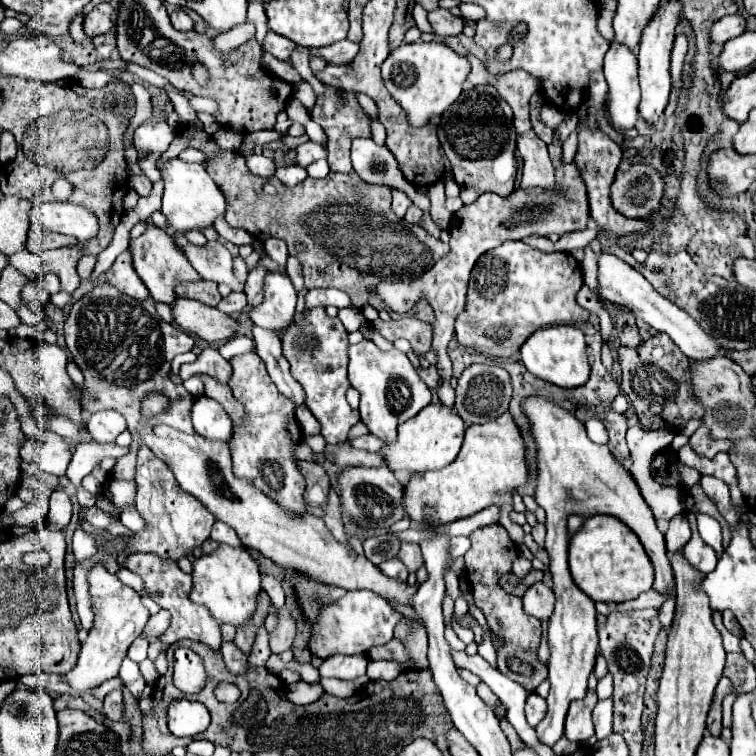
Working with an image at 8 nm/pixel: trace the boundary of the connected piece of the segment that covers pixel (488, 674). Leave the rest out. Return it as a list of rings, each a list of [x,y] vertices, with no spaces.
[[[452,650],[452,660],[458,668],[466,668],[472,674],[476,674],[482,682],[486,682],[490,686],[490,690],[500,698],[502,704],[506,704],[508,714],[506,718],[510,720],[510,724],[514,726],[514,730],[518,732],[518,736],[530,744],[530,726],[526,724],[524,718],[524,702],[528,698],[528,692],[516,684],[514,680],[510,680],[508,676],[500,674],[496,668],[492,668],[482,656],[468,656],[466,652],[458,652]]]

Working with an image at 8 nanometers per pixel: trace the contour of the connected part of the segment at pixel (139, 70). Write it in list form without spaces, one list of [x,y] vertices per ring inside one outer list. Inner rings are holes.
[[[128,64],[128,70],[130,70],[132,74],[136,74],[140,80],[144,80],[144,82],[148,82],[148,84],[152,84],[152,86],[158,86],[158,88],[164,88],[164,86],[166,86],[166,78],[158,76],[156,72],[152,72],[152,70],[144,68],[144,66]]]

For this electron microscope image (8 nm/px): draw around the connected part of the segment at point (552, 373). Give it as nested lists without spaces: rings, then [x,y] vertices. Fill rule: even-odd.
[[[560,324],[560,326],[540,328],[524,342],[524,346],[520,348],[520,354],[522,354],[522,362],[528,368],[528,372],[556,386],[576,388],[588,382],[590,364],[588,364],[588,354],[586,354],[584,332],[576,326]]]

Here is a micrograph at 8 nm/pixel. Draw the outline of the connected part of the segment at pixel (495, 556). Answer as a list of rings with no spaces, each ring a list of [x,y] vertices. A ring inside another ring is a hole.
[[[490,524],[490,526],[474,530],[470,534],[470,540],[472,540],[472,548],[464,556],[466,558],[466,580],[470,582],[475,605],[482,610],[489,629],[492,628],[492,630],[498,632],[498,629],[501,628],[499,638],[503,645],[496,651],[497,669],[508,671],[508,668],[498,668],[498,652],[500,650],[506,652],[506,656],[514,656],[522,662],[528,662],[534,668],[533,690],[530,691],[535,691],[540,683],[548,677],[547,666],[540,664],[538,658],[536,658],[536,652],[538,652],[538,646],[540,646],[540,640],[542,640],[540,620],[528,616],[522,610],[522,598],[518,598],[514,594],[508,594],[506,590],[502,590],[498,586],[498,578],[512,570],[512,562],[518,558],[518,546],[510,540],[508,532],[500,524]],[[505,638],[508,638],[508,641]]]

